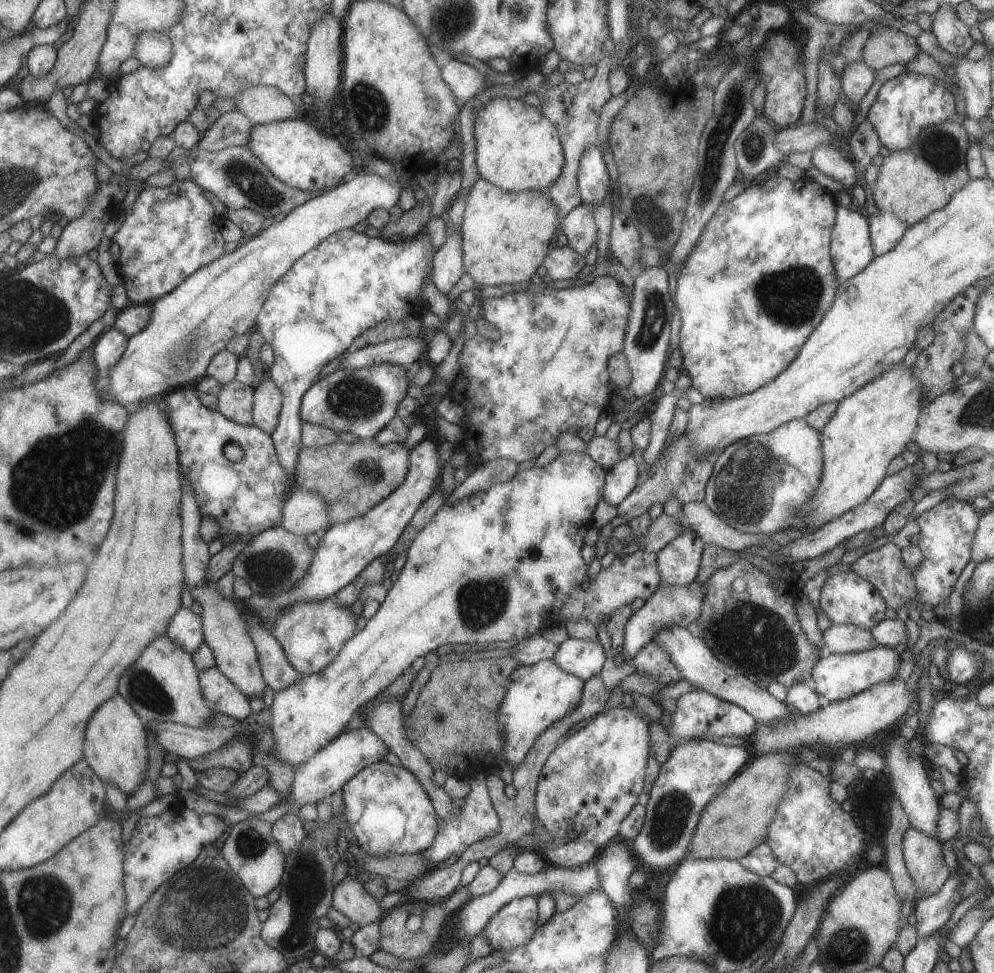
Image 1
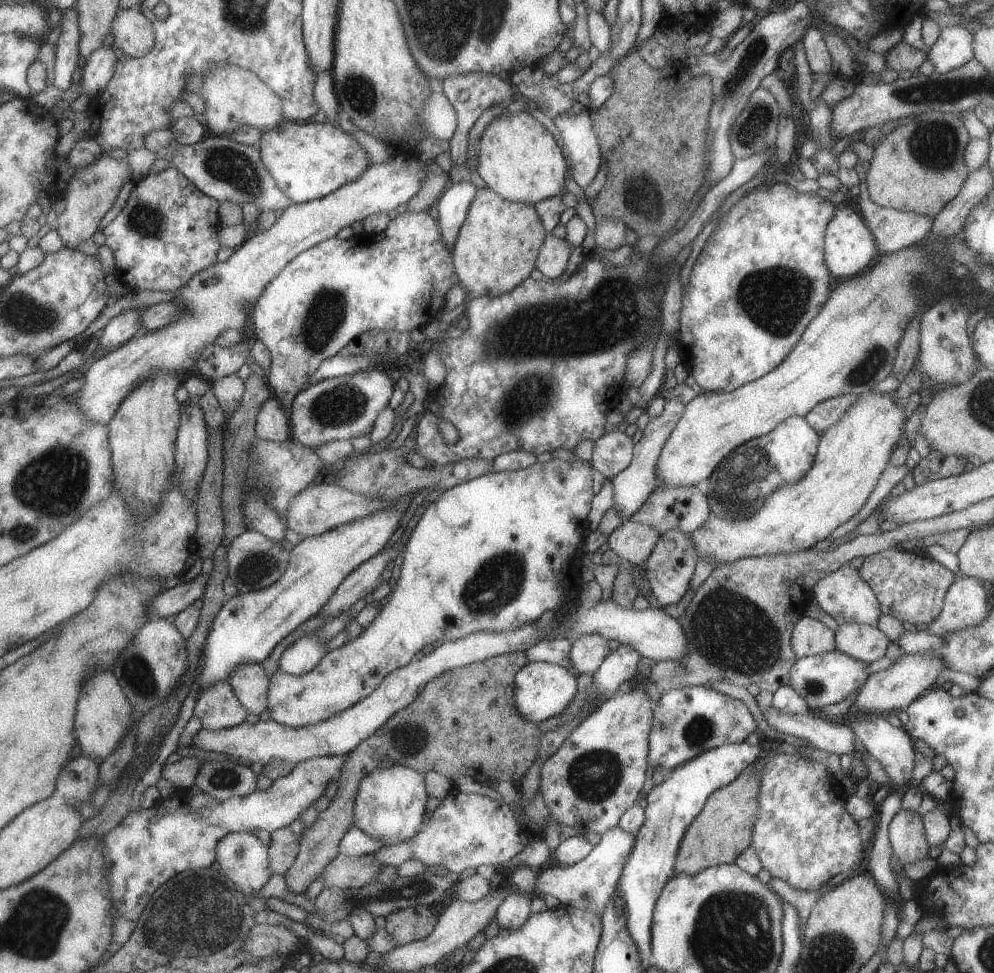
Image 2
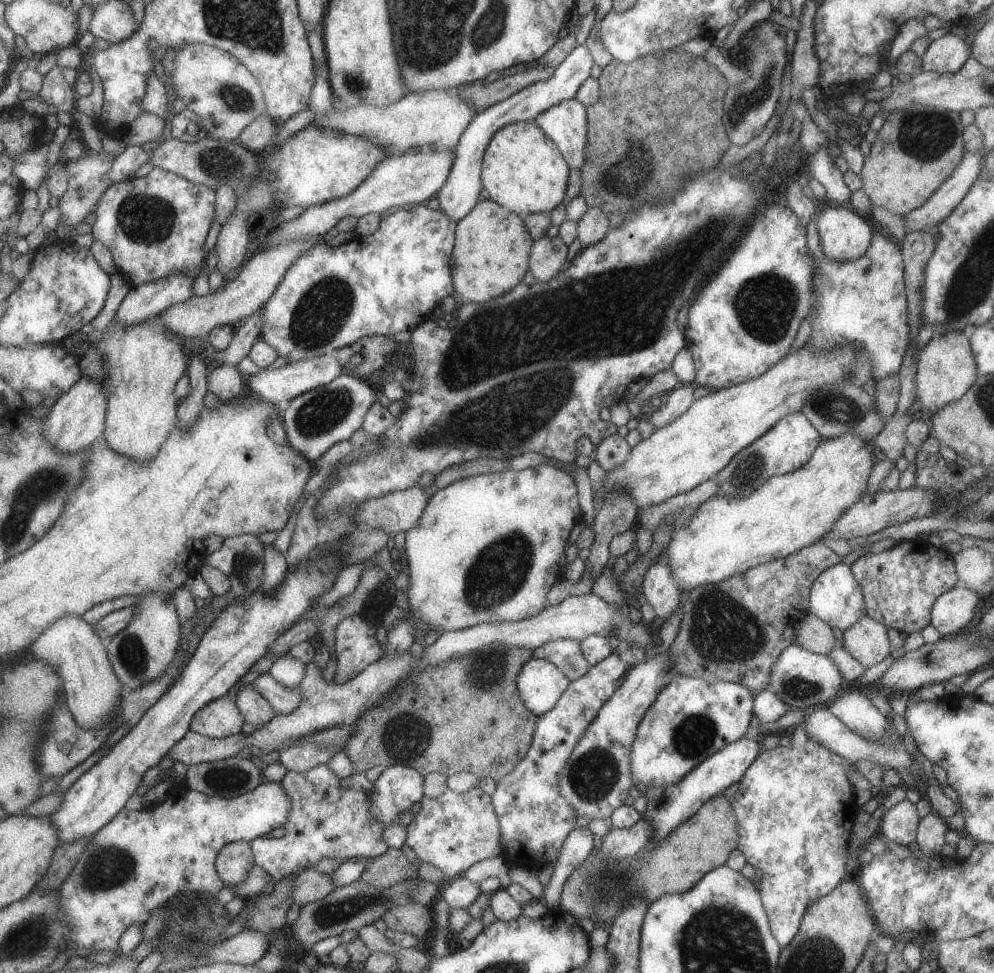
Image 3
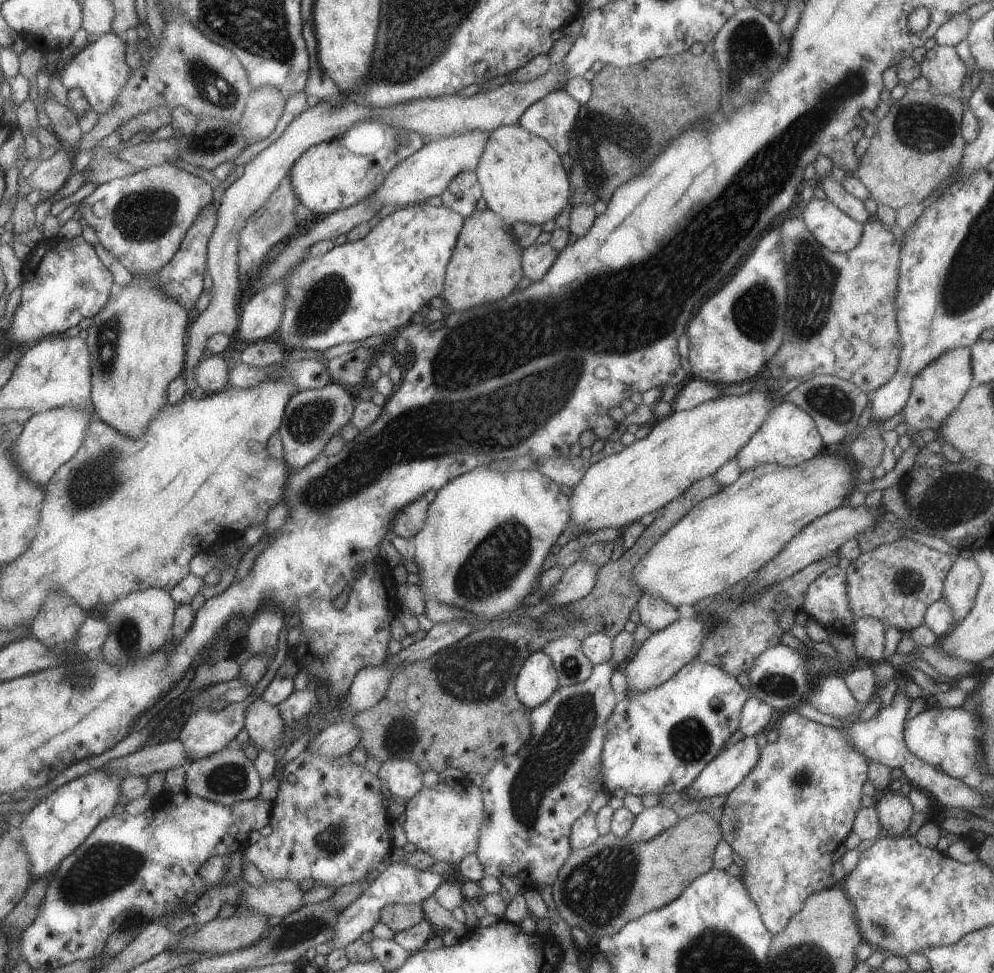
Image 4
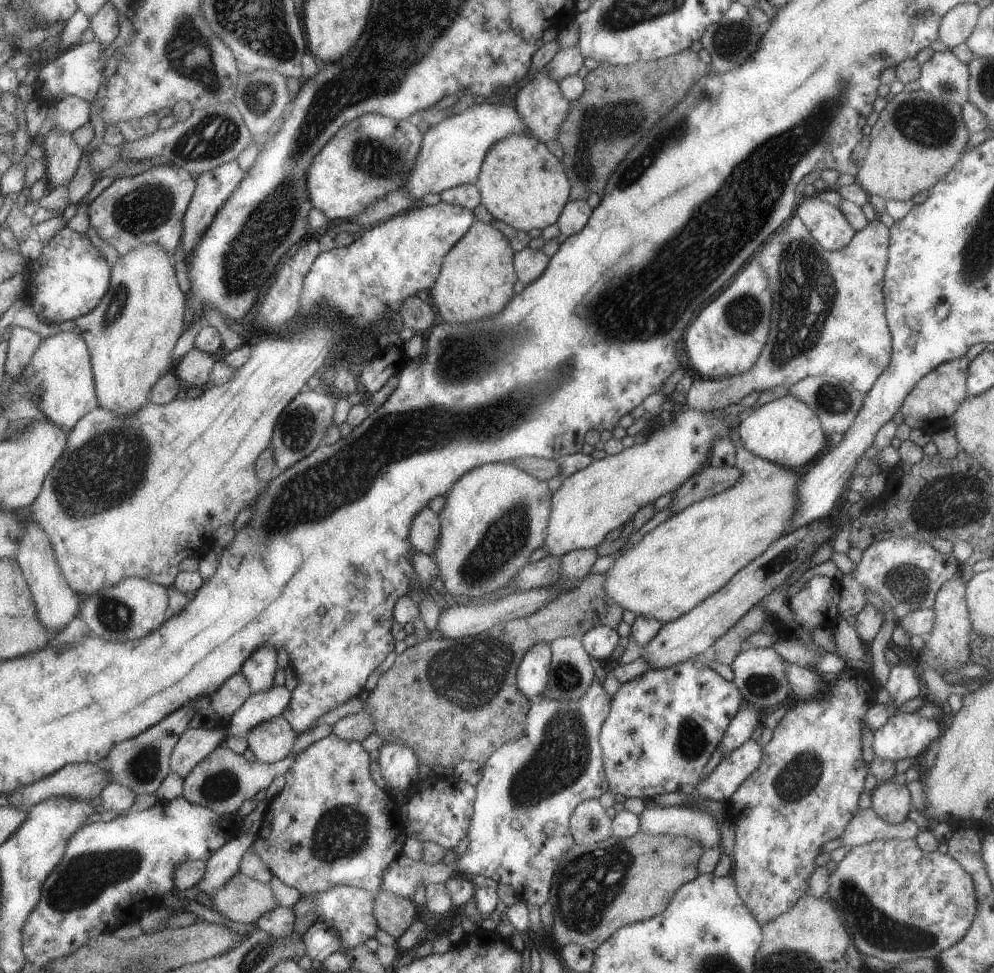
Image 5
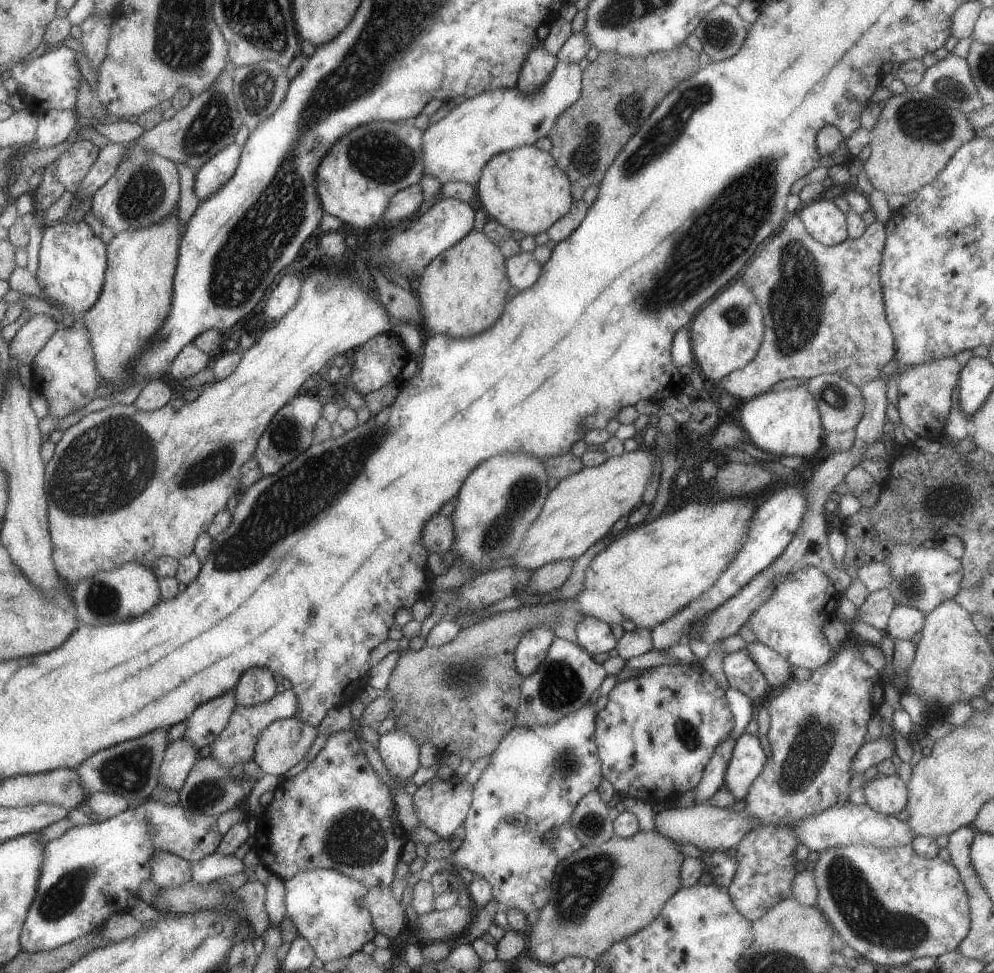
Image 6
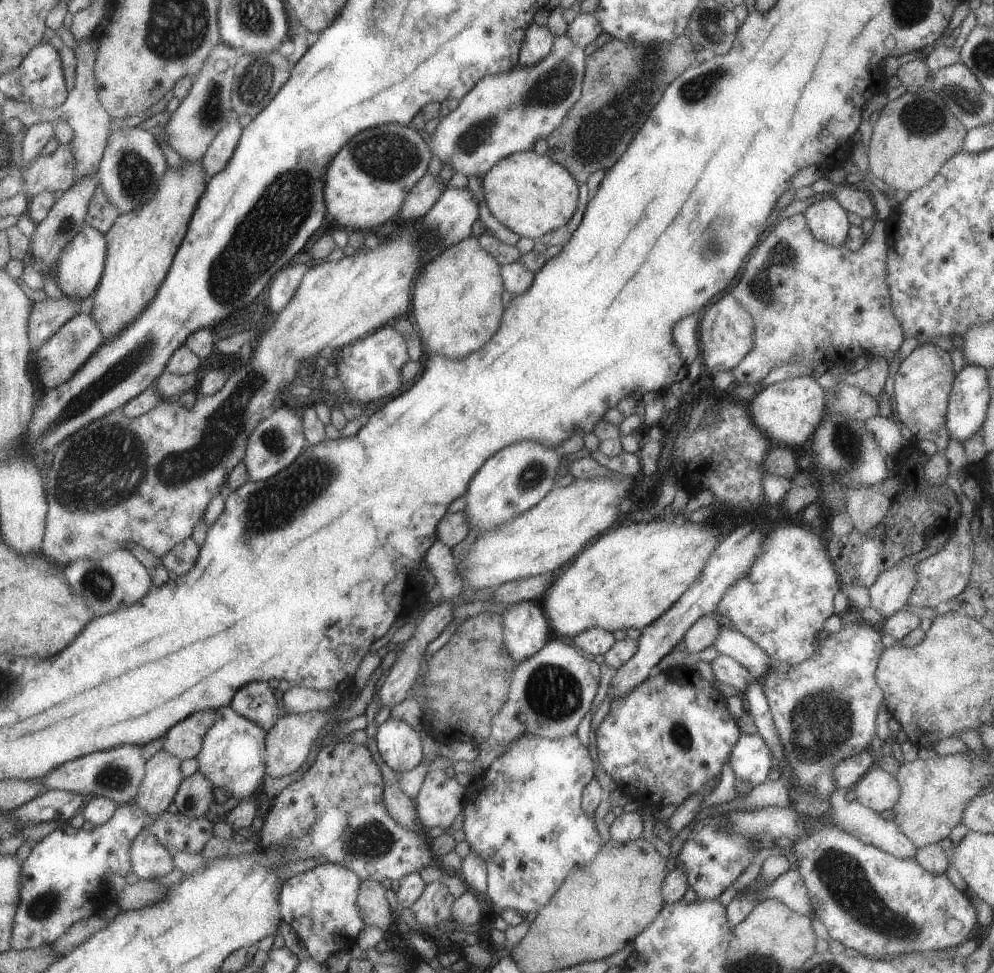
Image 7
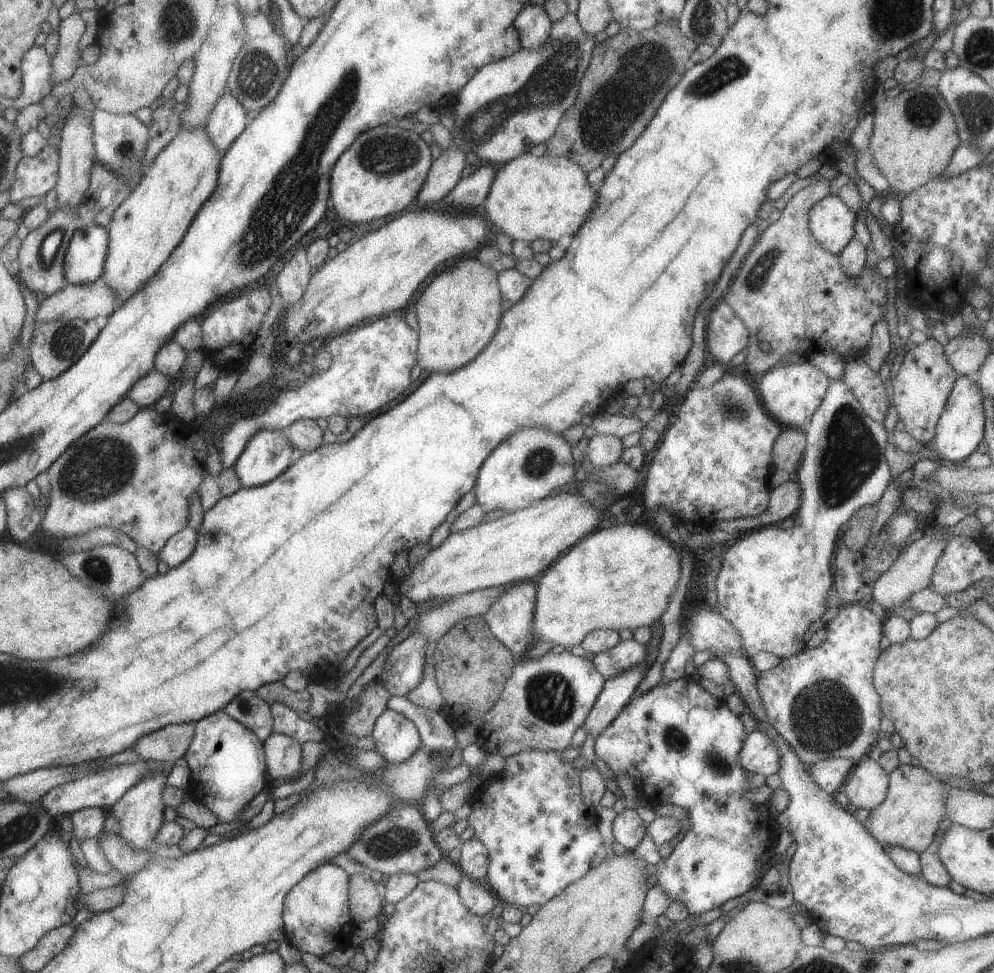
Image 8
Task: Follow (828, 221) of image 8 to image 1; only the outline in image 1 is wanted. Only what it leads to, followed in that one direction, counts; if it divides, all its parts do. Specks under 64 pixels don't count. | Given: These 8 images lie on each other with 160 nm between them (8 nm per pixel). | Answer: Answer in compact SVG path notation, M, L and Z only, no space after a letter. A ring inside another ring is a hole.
M836 206L830 235L829 256L838 280L858 274L871 260L873 252L865 214Z

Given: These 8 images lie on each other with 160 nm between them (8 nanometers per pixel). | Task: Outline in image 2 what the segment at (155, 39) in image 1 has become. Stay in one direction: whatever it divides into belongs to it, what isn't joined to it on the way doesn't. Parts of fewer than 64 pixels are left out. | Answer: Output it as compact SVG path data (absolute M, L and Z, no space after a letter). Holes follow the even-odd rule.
M137 5L115 10L111 28L113 46L131 57L141 57L153 48L153 30Z

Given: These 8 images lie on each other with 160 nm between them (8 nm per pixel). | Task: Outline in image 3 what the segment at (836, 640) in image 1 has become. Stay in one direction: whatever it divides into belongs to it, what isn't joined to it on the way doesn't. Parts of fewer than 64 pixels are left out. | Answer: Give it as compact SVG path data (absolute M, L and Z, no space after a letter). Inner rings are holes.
M859 618L842 632L842 647L866 669L881 662L891 652L887 628L871 618Z

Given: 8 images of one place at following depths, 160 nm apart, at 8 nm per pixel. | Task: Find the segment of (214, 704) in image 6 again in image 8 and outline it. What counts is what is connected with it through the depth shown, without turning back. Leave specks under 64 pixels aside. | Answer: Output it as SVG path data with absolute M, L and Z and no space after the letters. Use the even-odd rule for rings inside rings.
M195 722L165 725L145 736L132 746L139 759L171 764L184 756L194 735Z

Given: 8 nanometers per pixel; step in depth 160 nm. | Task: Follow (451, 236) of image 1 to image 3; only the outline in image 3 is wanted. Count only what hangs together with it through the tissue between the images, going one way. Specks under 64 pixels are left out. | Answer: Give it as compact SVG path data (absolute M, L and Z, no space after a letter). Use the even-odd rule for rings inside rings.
M576 45L567 54L563 62L553 70L550 78L529 84L520 92L509 96L506 100L497 102L486 110L475 113L475 116L471 118L471 122L469 122L458 139L458 144L453 149L455 156L451 170L445 180L445 184L441 186L441 190L435 196L441 212L447 214L451 220L455 220L455 223L463 216L466 216L469 210L477 204L477 200L479 200L479 193L482 190L480 180L482 157L493 134L513 122L531 121L537 114L544 112L547 108L551 108L551 106L563 100L574 99L579 86L589 77L593 63L593 58L589 54L589 48L584 45Z

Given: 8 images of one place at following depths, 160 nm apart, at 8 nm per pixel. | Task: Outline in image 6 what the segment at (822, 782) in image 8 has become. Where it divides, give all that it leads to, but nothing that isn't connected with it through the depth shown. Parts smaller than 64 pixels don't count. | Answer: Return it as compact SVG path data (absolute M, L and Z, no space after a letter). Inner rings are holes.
M881 735L879 738L866 739L852 758L852 775L862 774L870 766L875 766L883 759L890 759L895 753L893 739Z

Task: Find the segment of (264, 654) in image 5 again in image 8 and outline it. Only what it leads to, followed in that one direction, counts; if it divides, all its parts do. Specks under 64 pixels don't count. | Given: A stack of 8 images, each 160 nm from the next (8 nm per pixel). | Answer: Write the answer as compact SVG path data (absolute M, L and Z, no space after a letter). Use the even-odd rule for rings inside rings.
M255 691L239 692L222 708L222 711L251 730L261 742L272 733L270 705L257 696Z

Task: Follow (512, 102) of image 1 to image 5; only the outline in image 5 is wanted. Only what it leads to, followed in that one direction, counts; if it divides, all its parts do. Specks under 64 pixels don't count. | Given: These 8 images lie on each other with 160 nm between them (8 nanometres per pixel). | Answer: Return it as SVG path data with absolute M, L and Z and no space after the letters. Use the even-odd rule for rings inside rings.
M525 133L510 134L494 142L484 154L477 175L475 185L480 192L480 203L493 219L504 222L518 231L529 231L531 228L543 229L553 224L558 219L563 206L569 201L570 184L564 164L547 150L544 143Z

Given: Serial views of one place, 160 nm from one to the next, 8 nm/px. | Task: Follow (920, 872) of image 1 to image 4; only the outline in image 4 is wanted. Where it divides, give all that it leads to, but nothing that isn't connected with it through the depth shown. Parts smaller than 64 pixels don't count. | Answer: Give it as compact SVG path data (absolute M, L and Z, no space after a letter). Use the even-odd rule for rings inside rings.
M889 790L876 794L874 804L878 823L884 834L901 837L907 834L913 808L907 796L890 794Z

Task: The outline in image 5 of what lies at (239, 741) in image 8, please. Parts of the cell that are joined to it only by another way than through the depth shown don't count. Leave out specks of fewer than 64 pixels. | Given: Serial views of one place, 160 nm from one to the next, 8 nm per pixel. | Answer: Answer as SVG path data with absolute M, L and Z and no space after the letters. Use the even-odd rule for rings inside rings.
M273 683L267 690L252 692L230 716L227 737L244 737L251 727L280 715L289 701L290 691L285 685Z

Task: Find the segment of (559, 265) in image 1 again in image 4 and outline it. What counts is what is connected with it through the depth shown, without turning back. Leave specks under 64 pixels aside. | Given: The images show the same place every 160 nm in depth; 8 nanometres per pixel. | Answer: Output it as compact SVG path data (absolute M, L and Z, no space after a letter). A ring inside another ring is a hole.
M547 242L533 243L522 250L522 273L531 281L538 281L551 268L558 252Z

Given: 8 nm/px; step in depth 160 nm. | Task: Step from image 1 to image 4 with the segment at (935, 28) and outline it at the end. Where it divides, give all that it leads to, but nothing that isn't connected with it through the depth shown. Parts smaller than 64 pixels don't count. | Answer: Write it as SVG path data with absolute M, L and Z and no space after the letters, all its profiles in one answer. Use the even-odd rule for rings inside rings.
M936 44L920 62L920 76L929 82L931 90L942 95L958 95L966 73L952 46Z

